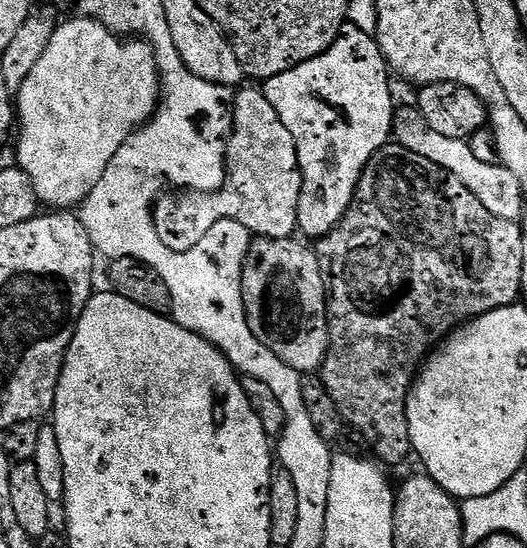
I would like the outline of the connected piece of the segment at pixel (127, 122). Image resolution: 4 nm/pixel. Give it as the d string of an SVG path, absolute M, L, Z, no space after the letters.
M74 17L56 25L41 60L17 91L17 165L29 176L40 203L59 212L78 207L97 188L97 180L105 176L117 148L154 116L161 97L159 69L150 42L124 40L93 18Z

